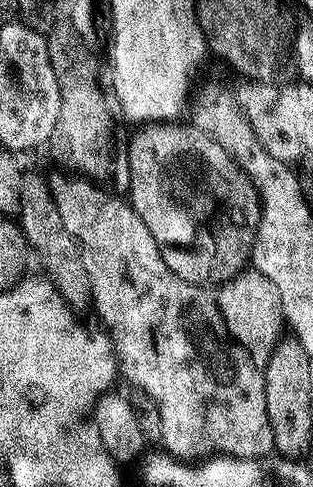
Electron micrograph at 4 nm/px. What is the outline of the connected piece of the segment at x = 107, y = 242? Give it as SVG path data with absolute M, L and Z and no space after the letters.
M63 171L55 172L59 173L46 178L47 186L51 189L53 199L57 203L57 211L61 211L61 223L65 223L65 231L69 231L69 235L73 235L79 248L81 263L85 267L87 278L91 284L91 301L93 306L95 305L96 311L99 312L100 319L103 320L104 326L102 325L102 328L111 338L111 347L115 351L118 372L122 376L124 373L128 383L136 385L155 404L155 409L159 412L159 437L163 440L162 448L171 456L180 459L199 459L204 455L214 453L230 454L230 456L242 459L266 458L270 454L267 452L272 452L275 449L275 440L265 407L265 367L269 363L269 355L275 349L275 344L285 333L283 304L281 303L281 295L277 295L277 287L273 287L273 283L269 283L269 279L265 279L265 275L261 275L259 270L254 267L240 273L232 281L223 282L222 285L190 285L177 279L177 275L173 275L173 271L169 271L165 259L161 259L159 244L153 239L149 227L145 227L145 223L141 223L139 216L135 214L134 209L124 198L122 201L119 197L110 197L112 194L108 190L99 188L95 182L88 181L85 177L68 175Z

